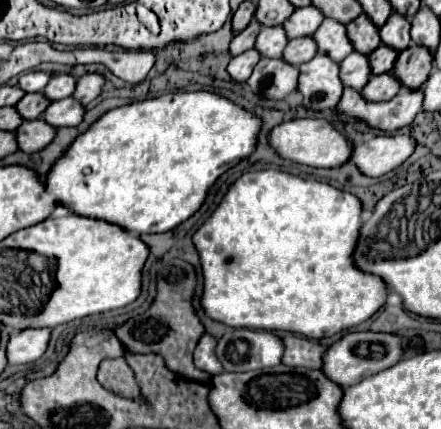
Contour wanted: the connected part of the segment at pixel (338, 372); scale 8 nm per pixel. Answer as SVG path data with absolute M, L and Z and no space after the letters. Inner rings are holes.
M346 333L338 341L334 341L326 353L322 355L322 371L324 375L334 381L340 387L356 385L356 381L362 381L362 377L370 377L386 367L392 367L394 361L400 361L404 353L404 347L396 335L390 333Z

